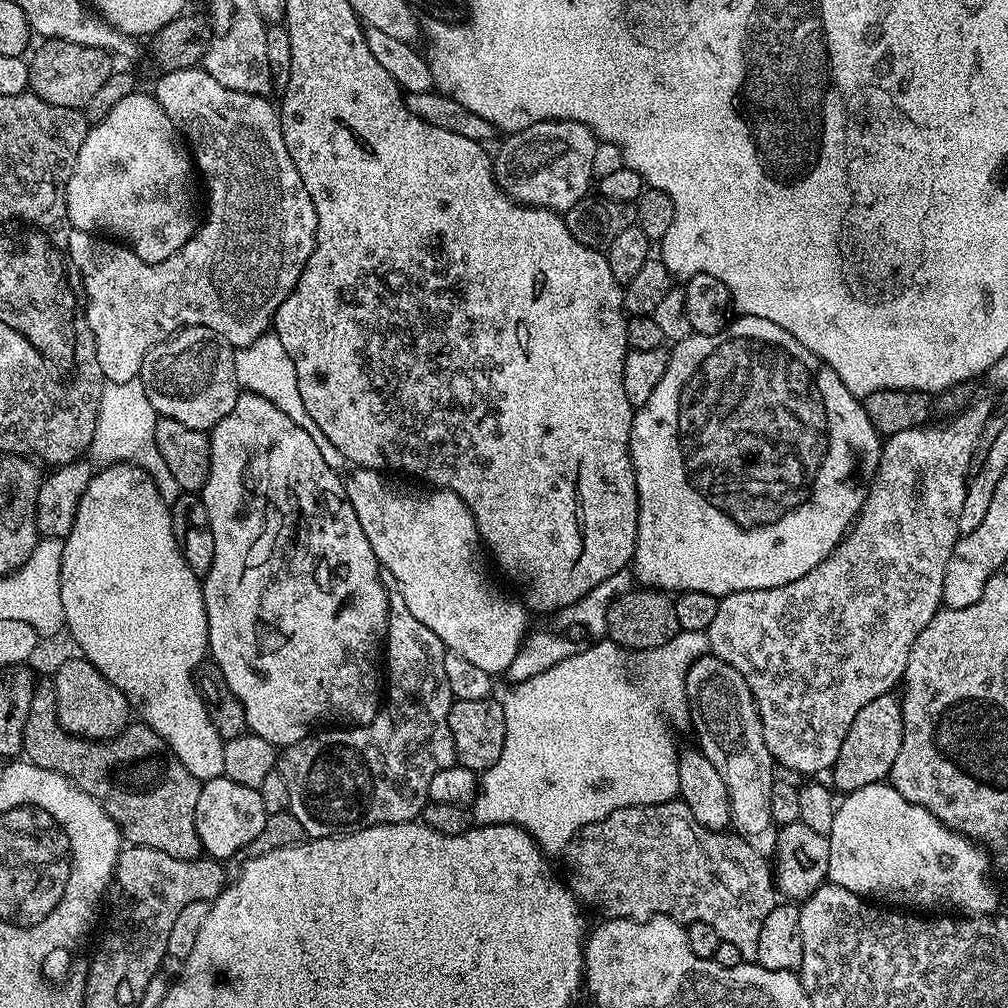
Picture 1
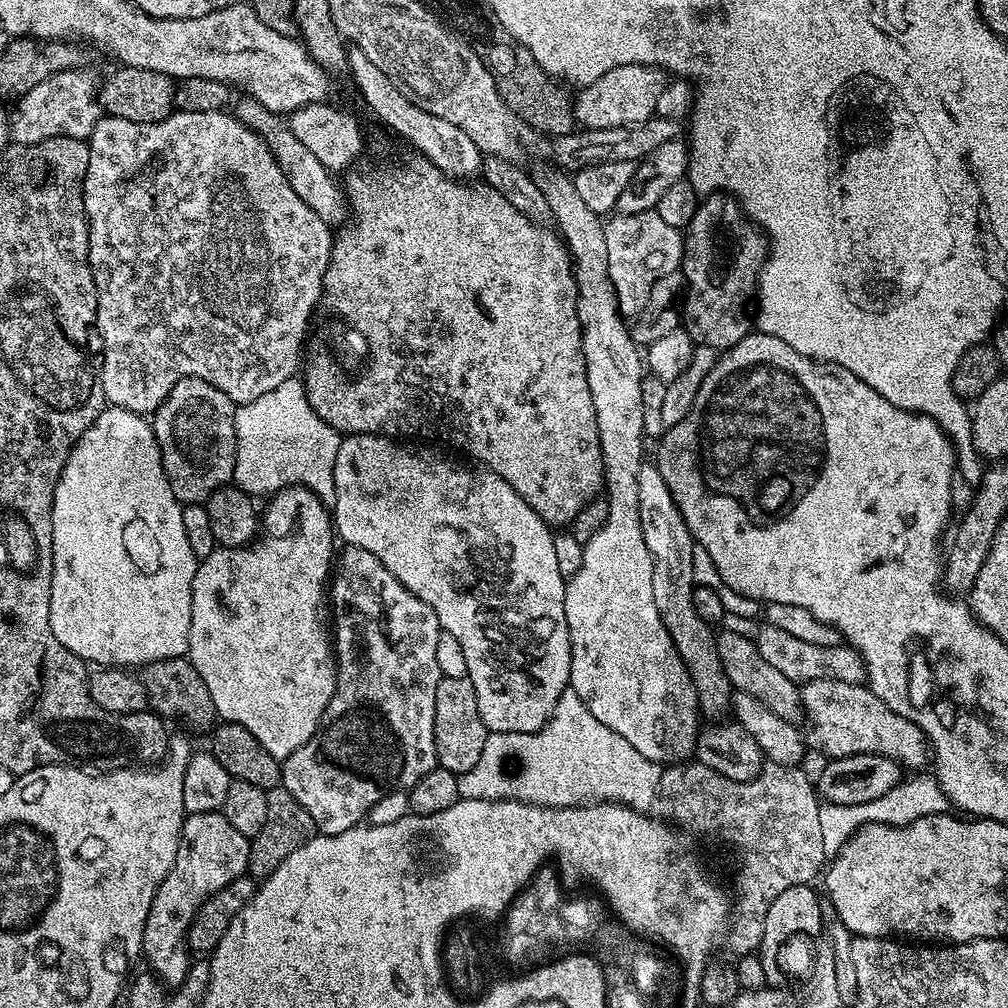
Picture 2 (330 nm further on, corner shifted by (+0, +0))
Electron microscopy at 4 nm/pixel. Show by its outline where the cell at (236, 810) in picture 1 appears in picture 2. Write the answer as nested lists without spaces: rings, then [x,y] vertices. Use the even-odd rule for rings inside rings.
[[[223,811],[185,815],[174,866],[170,866],[154,894],[154,902],[150,902],[150,914],[146,914],[144,927],[143,959],[148,959],[147,967],[165,989],[175,990],[186,978],[190,963],[186,941],[200,907],[213,894],[248,872],[249,843],[249,837],[238,834],[238,830],[226,822]]]

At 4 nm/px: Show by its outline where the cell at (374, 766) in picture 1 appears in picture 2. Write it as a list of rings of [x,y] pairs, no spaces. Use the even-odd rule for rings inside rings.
[[[351,546],[341,547],[334,560],[334,567],[330,572],[330,616],[334,621],[334,659],[336,661],[336,689],[326,706],[316,732],[306,742],[306,746],[298,746],[294,754],[290,754],[282,762],[282,786],[306,806],[306,814],[316,824],[316,832],[325,836],[342,834],[346,830],[357,827],[367,817],[368,811],[384,795],[400,789],[409,789],[416,785],[422,774],[430,774],[430,770],[437,767],[436,747],[434,746],[434,694],[438,694],[438,682],[441,675],[438,670],[437,647],[441,634],[438,614],[422,598],[415,596],[370,550],[362,550]]]

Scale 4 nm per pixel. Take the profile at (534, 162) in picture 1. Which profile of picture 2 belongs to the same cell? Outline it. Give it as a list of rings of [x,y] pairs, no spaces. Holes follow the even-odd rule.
[[[645,64],[614,66],[614,70],[602,74],[598,82],[585,84],[575,93],[576,123],[589,129],[630,126],[634,122],[646,122],[651,116],[656,115],[658,98],[662,95],[665,83],[666,73],[662,68]]]

